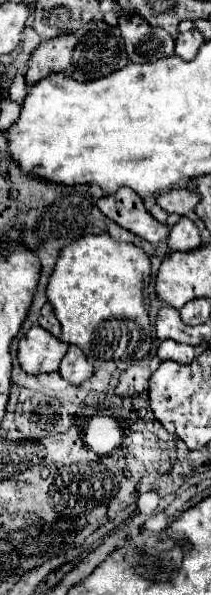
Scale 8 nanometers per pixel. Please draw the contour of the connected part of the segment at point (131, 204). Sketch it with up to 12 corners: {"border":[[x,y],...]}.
{"border":[[129,188],[99,198],[107,218],[151,244],[169,236]]}

